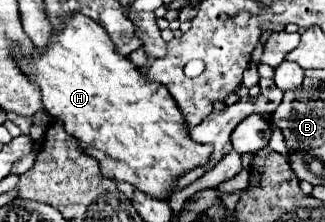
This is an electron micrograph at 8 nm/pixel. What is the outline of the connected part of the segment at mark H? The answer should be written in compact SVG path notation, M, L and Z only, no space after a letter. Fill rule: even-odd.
M73 16L65 20L65 28L57 34L51 32L49 46L31 58L31 62L21 60L23 72L33 80L41 94L45 110L63 120L65 132L79 142L79 146L101 166L101 174L115 182L129 182L137 190L157 198L169 200L173 196L173 184L177 178L187 174L197 166L205 166L213 152L211 144L199 144L189 136L185 116L177 108L177 102L169 90L153 80L147 80L143 72L125 56L121 56L105 32L87 16Z

